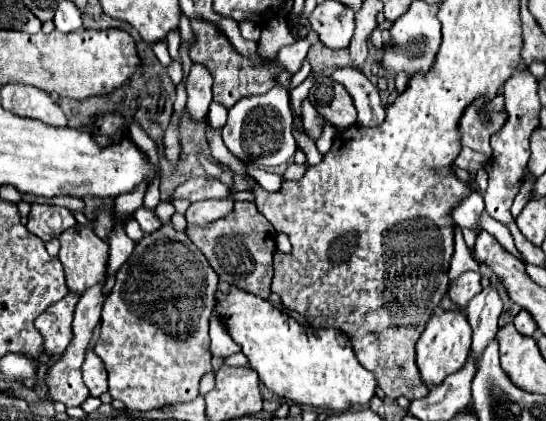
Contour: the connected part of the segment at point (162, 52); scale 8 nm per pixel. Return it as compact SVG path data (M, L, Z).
M156 42L156 44L152 44L152 50L154 50L156 58L162 62L162 66L168 66L168 64L172 62L172 58L170 58L170 54L168 54L168 48L166 48L166 42Z

